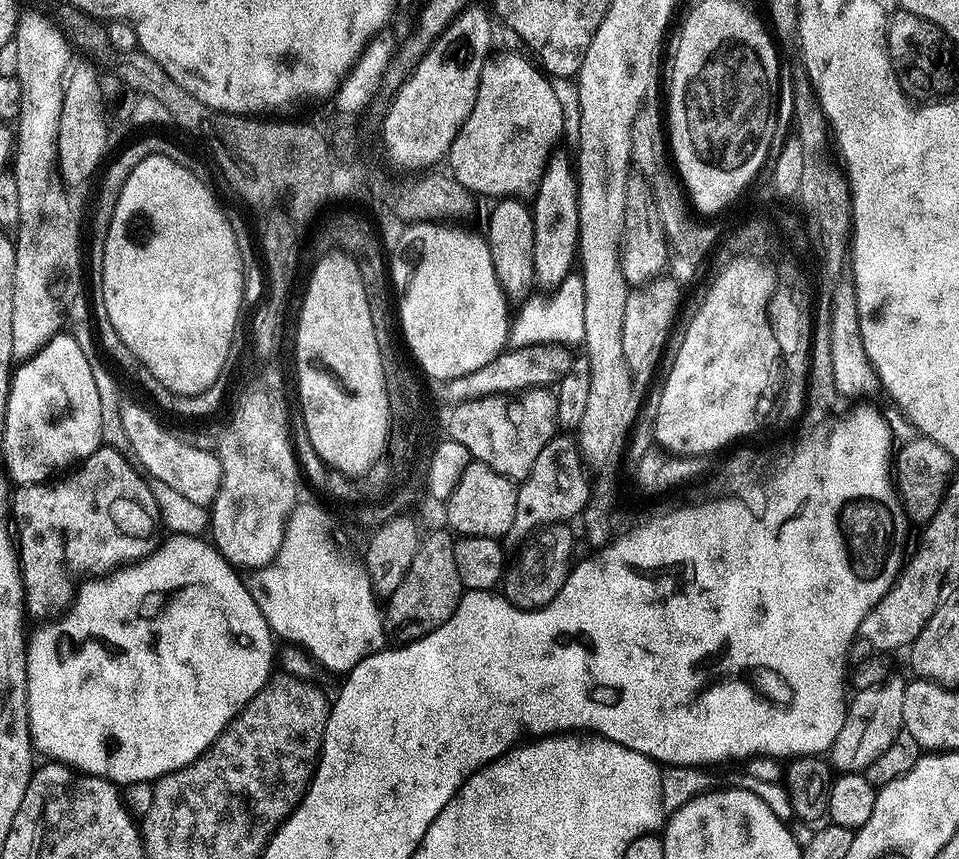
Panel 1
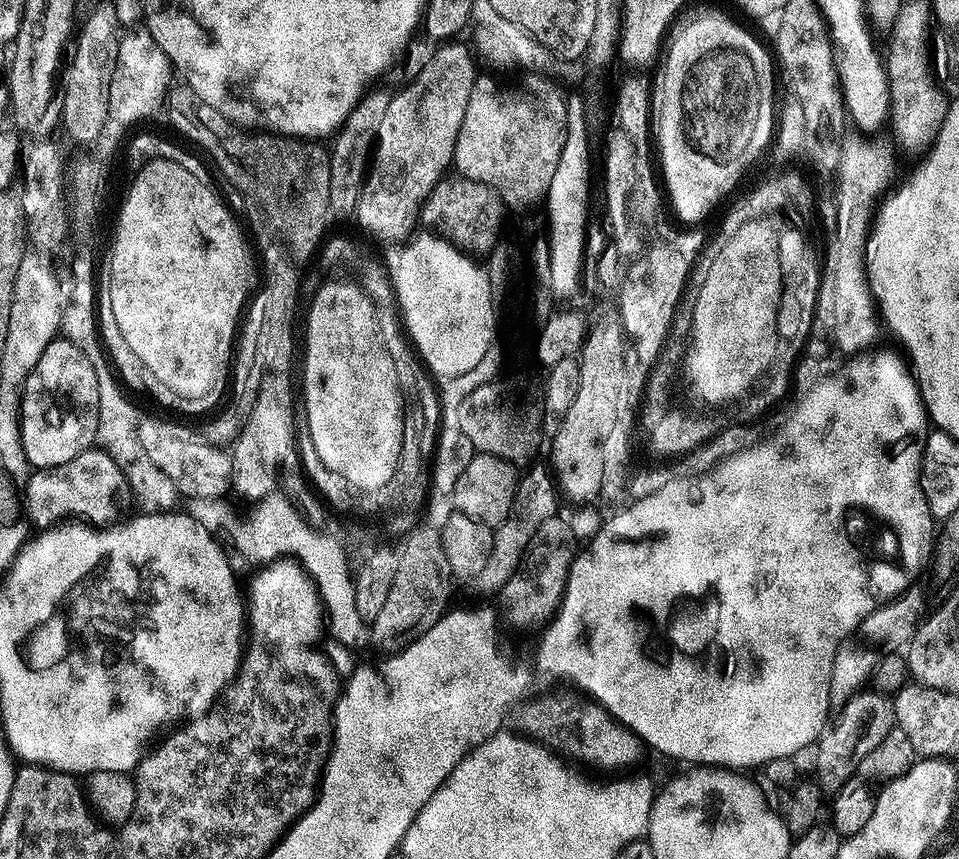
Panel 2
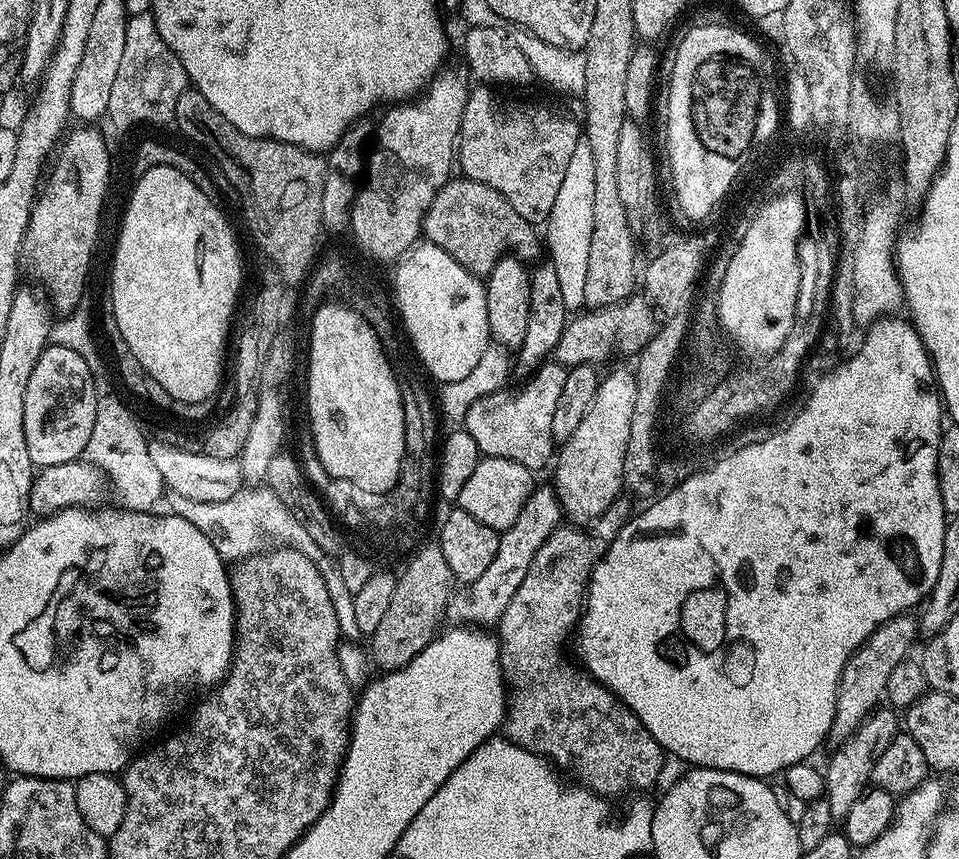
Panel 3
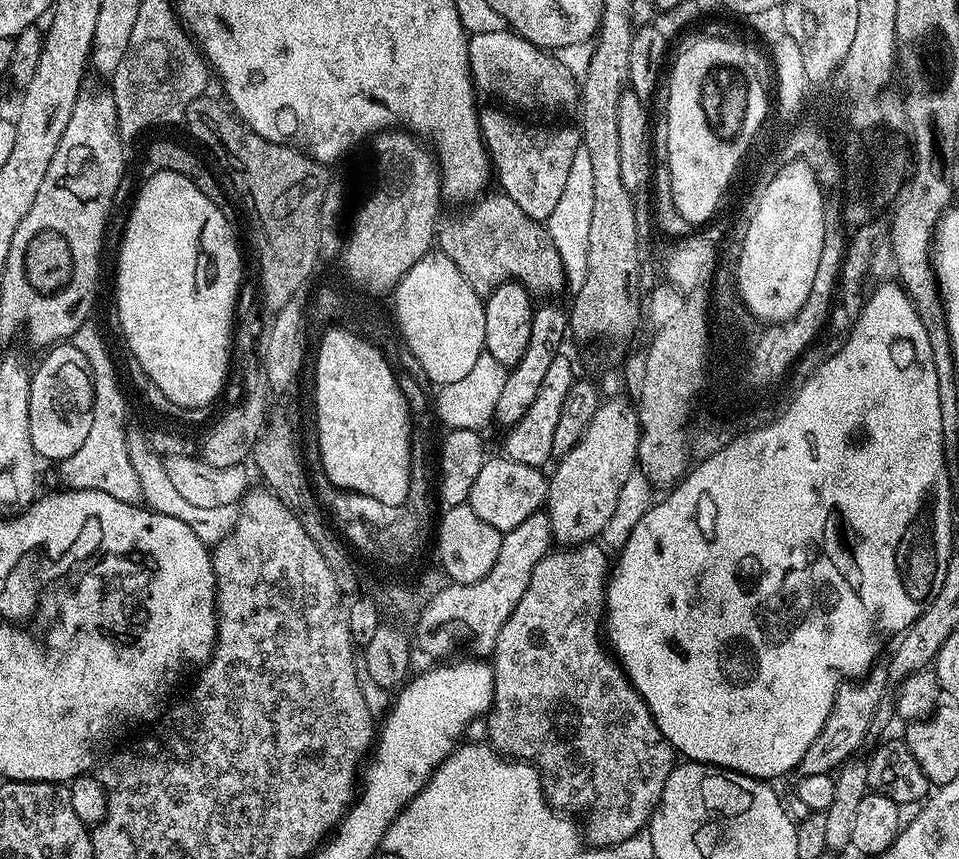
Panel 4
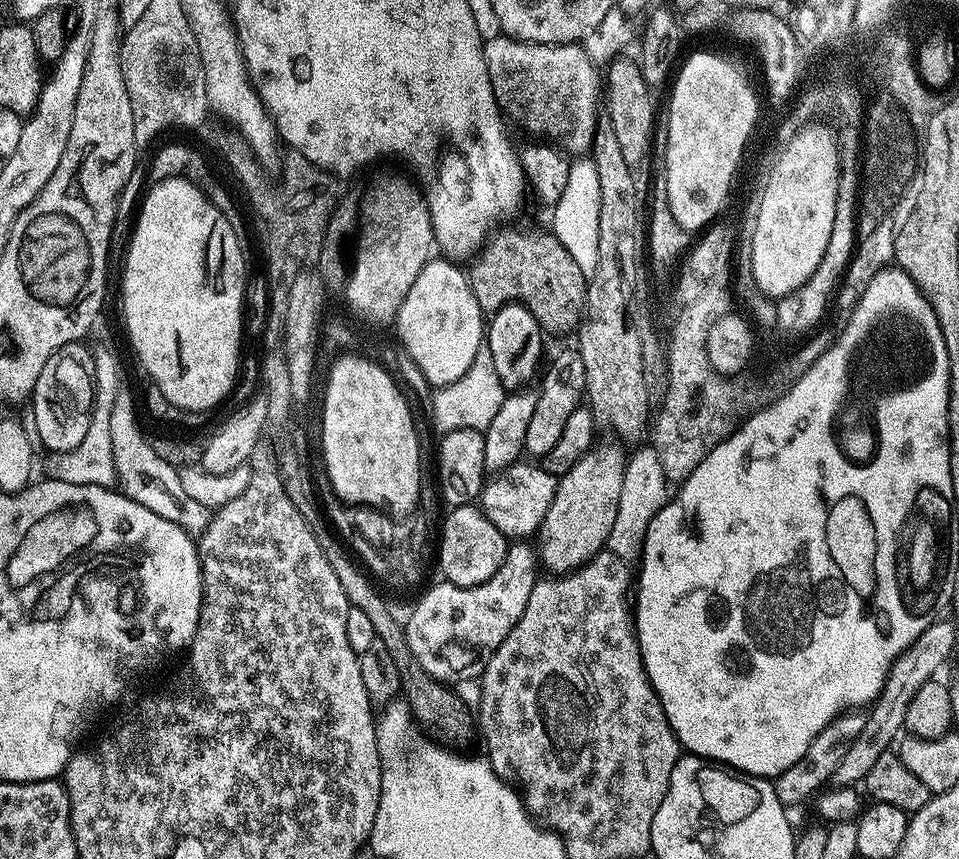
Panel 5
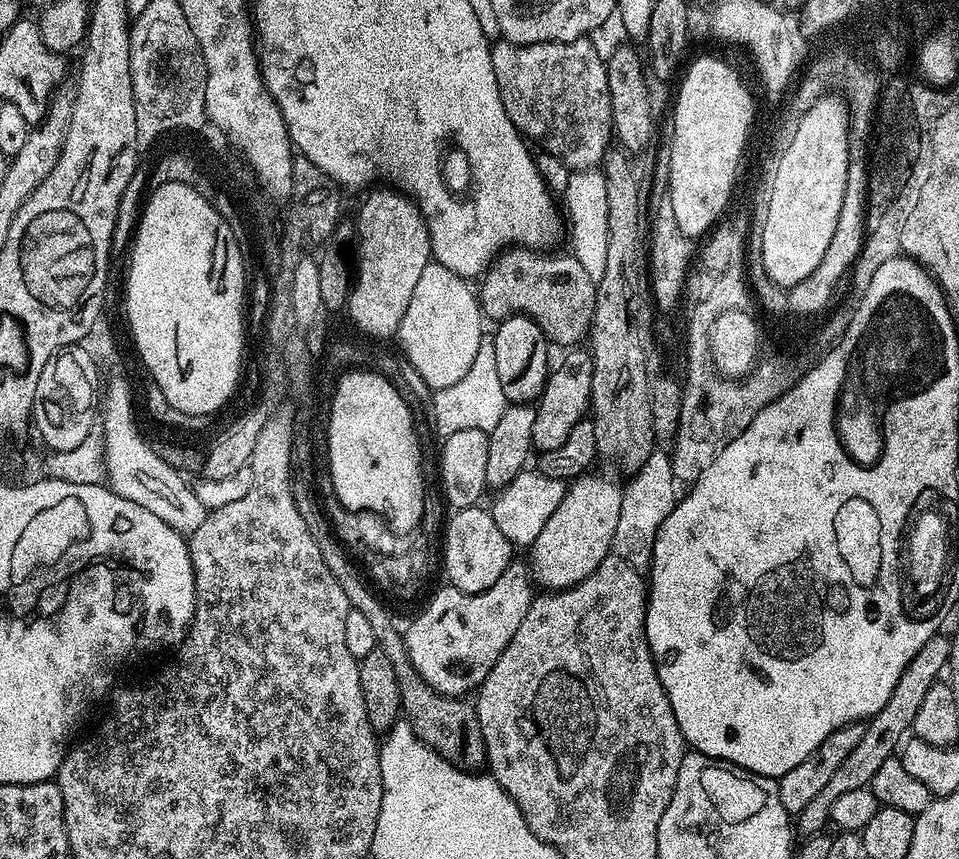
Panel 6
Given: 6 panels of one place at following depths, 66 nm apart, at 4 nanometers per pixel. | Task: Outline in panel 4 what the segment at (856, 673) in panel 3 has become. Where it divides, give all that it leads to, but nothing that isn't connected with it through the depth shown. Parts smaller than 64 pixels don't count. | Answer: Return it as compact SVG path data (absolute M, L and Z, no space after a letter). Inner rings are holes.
M880 666L873 667L859 682L841 684L830 706L830 714L822 730L818 730L818 738L814 738L814 742L810 742L810 750L802 754L802 762L798 762L798 766L794 769L795 775L802 777L810 774L832 774L853 759L859 753L856 751L863 746L864 739L872 728L872 719L880 708L884 687L889 687L889 684L888 673Z

